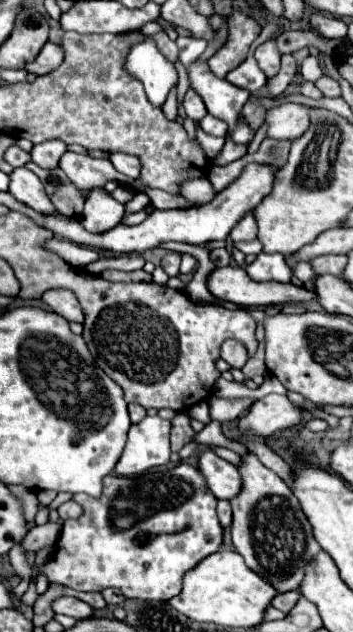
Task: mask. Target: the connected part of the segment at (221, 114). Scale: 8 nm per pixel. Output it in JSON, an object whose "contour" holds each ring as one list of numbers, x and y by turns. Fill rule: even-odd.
{"contour":[[194,61,188,67,188,79,190,87,204,99,204,105,208,107,208,113,226,121,230,127,230,137,236,143,248,143,252,141,254,133,248,125,238,125,238,115,242,105,248,101,250,93,246,89,240,89,226,79,216,77,206,61]]}

